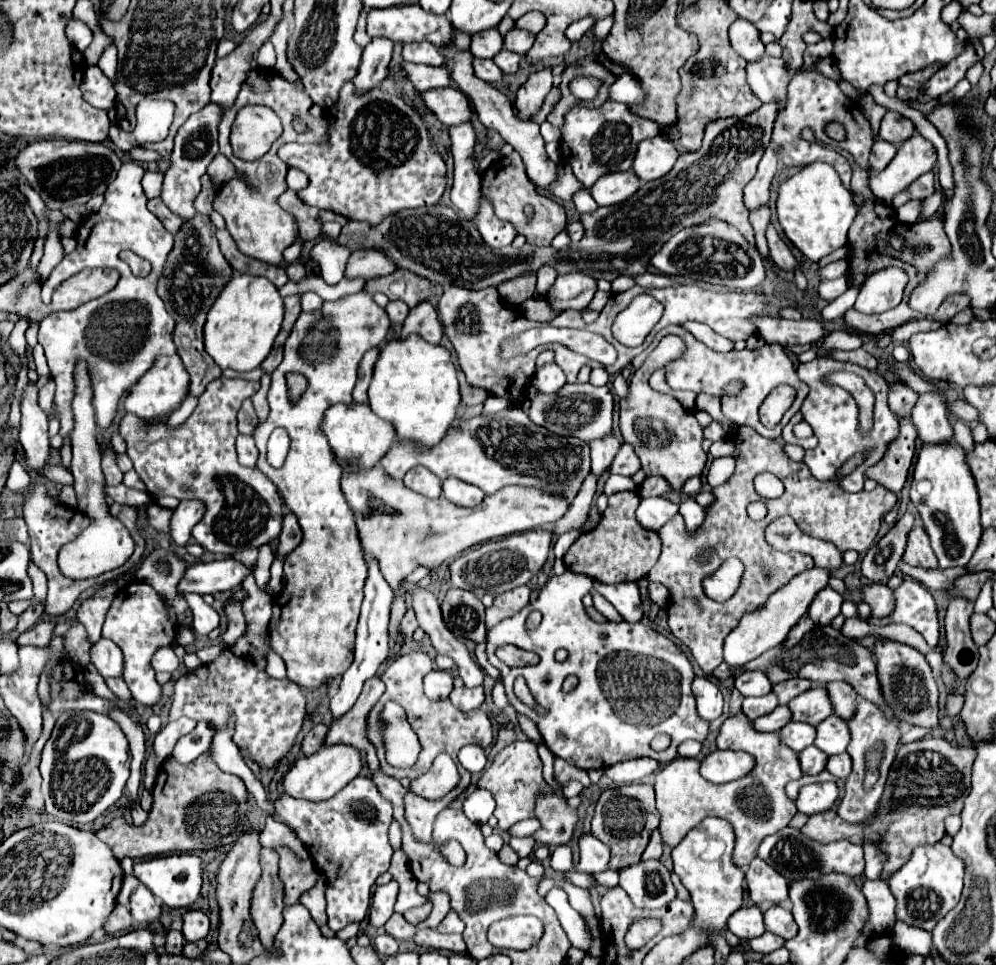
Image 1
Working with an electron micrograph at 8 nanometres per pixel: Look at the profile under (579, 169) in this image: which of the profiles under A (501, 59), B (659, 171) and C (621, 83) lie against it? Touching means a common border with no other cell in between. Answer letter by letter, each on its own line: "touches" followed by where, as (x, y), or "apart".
A: apart
B: touches (637, 147)
C: touches (620, 102)

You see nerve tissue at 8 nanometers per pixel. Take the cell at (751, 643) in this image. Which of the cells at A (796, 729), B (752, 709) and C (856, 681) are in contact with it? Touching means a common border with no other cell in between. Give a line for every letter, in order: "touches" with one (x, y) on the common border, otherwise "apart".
A: apart
B: apart
C: touches (776, 644)

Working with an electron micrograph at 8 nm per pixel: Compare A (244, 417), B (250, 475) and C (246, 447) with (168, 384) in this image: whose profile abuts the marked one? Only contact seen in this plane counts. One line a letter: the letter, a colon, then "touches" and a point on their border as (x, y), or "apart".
A: apart
B: touches (135, 415)
C: apart

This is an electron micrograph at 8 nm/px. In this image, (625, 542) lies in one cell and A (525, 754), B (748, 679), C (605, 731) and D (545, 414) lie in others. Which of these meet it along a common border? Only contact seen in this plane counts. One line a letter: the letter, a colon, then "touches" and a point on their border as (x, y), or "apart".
A: apart
B: apart
C: touches (581, 573)
D: apart

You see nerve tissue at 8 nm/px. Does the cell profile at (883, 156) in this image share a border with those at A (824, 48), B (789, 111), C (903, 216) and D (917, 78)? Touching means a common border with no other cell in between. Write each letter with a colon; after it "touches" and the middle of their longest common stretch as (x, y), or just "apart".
A: apart
B: touches (869, 153)
C: apart
D: apart

